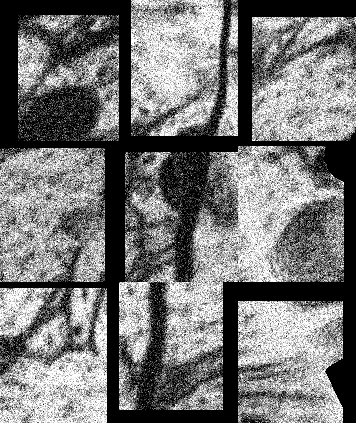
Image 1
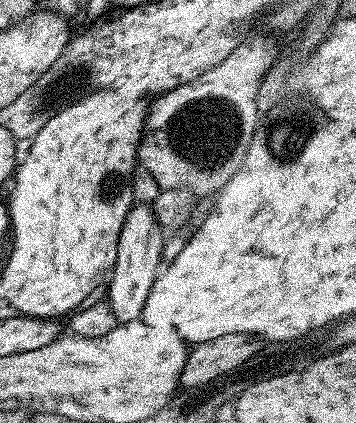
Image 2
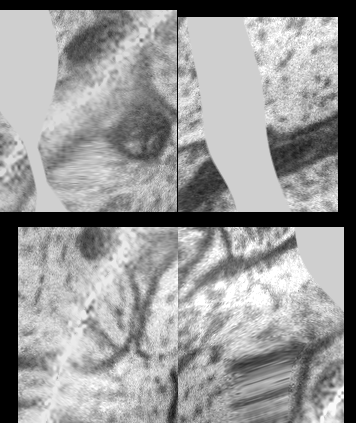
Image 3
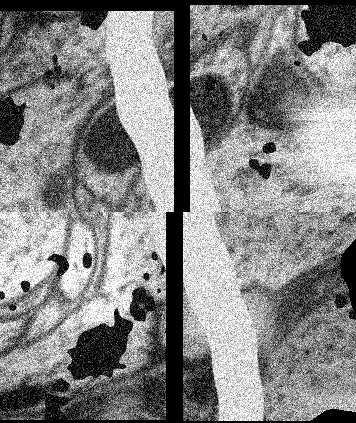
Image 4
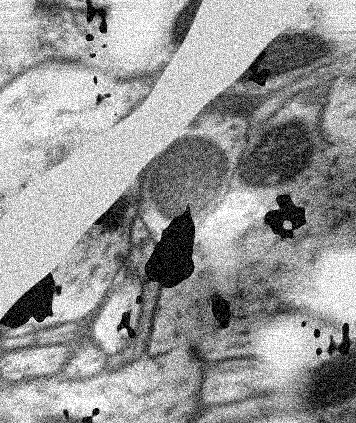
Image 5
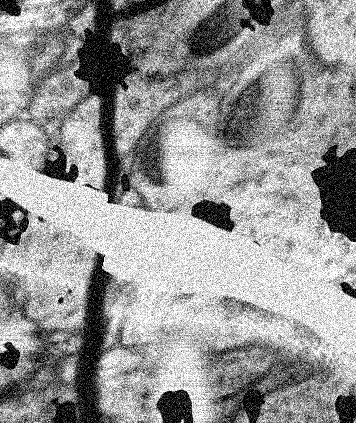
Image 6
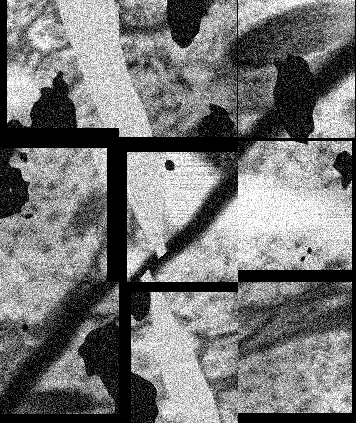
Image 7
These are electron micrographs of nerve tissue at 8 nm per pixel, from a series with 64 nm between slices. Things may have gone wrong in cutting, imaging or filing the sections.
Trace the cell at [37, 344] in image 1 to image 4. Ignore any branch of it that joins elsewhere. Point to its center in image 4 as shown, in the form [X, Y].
[51, 313]

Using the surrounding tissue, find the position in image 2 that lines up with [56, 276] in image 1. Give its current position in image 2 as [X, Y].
[101, 264]

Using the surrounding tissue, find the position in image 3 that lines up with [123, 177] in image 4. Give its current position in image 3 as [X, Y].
[10, 202]

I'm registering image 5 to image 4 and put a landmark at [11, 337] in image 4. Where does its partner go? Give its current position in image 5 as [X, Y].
[47, 362]

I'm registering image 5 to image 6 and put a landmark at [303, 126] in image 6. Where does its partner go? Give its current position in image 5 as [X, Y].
[314, 175]

